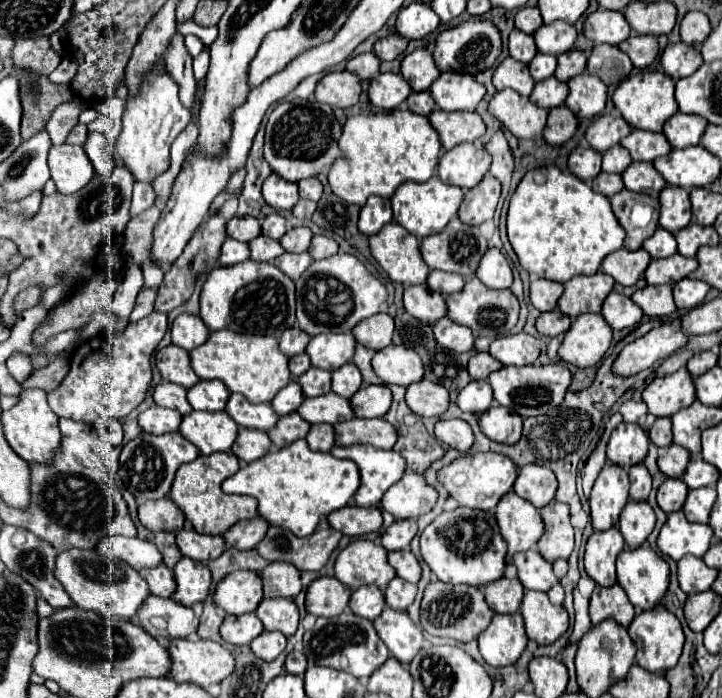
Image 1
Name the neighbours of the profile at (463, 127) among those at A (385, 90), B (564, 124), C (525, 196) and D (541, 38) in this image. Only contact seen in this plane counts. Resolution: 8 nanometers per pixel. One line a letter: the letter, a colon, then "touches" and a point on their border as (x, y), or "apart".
A: apart
B: apart
C: apart
D: apart

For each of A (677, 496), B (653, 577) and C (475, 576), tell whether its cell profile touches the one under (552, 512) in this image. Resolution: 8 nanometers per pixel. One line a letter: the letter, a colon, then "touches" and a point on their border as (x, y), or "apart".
A: apart
B: apart
C: apart

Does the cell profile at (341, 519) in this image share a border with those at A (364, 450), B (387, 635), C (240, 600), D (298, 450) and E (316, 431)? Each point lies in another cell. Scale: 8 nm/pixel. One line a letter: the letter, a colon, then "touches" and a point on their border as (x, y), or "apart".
A: touches (364, 506)
B: apart
C: apart
D: touches (337, 510)
E: apart

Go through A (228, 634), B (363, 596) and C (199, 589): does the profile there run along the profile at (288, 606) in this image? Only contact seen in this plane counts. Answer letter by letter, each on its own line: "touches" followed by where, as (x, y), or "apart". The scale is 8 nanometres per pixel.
A: touches (260, 620)
B: apart
C: apart

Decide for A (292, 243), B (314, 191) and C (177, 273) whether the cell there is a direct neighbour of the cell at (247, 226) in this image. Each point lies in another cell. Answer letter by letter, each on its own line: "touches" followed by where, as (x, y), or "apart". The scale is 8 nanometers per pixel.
A: apart
B: apart
C: touches (226, 228)

